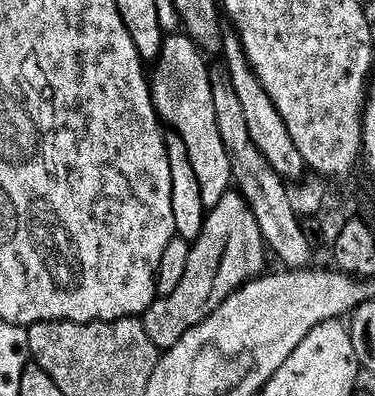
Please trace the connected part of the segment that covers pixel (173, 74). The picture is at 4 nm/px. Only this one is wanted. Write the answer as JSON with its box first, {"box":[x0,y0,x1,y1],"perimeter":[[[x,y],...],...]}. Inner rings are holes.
{"box":[148,34,231,210],"perimeter":[[[166,34],[156,59],[148,72],[150,97],[154,103],[159,121],[169,131],[174,132],[184,142],[188,150],[188,162],[196,173],[196,183],[200,186],[200,202],[207,210],[231,187],[228,154],[224,142],[220,142],[220,130],[216,130],[216,110],[212,110],[211,69],[206,68],[207,57],[185,34]]]}

